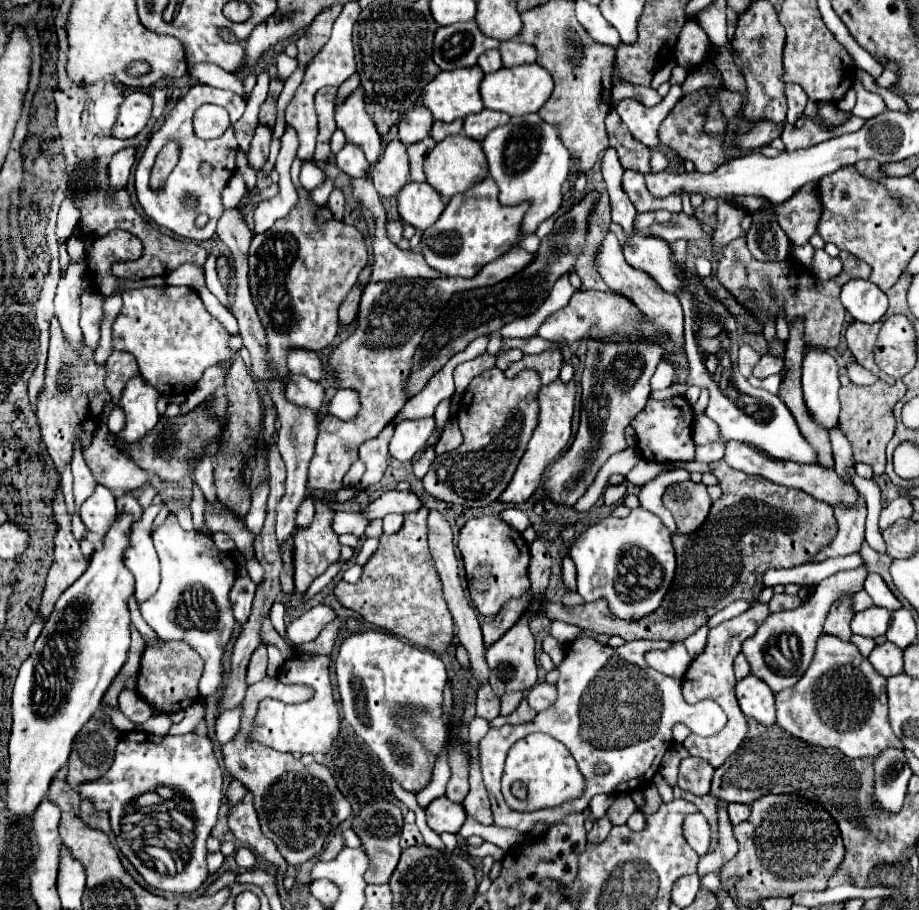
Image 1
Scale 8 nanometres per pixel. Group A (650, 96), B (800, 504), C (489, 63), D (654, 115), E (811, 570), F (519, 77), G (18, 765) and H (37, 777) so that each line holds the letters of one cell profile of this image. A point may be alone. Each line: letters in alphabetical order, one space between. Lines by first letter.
A
B
C
D
E
F
G H

